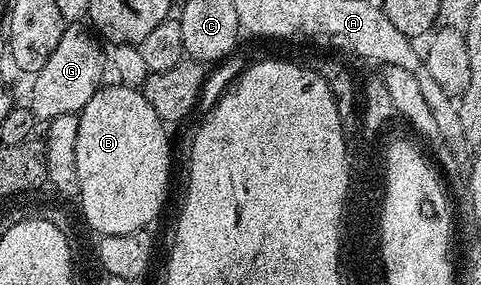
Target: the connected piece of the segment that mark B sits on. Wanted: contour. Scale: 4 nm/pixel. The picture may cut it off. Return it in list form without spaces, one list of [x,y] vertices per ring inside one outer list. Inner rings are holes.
[[[122,85],[114,86],[101,86],[78,113],[78,210],[83,215],[86,226],[99,237],[150,228],[150,223],[163,211],[163,202],[167,199],[167,182],[171,179],[171,143],[167,140],[168,128],[163,119],[157,117],[153,105],[149,105],[142,90]]]

